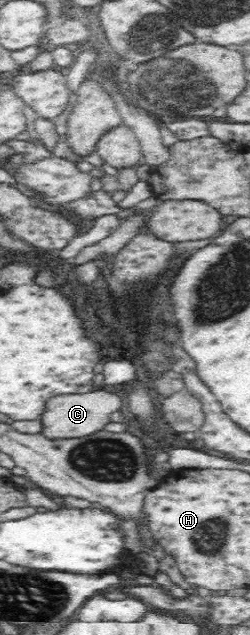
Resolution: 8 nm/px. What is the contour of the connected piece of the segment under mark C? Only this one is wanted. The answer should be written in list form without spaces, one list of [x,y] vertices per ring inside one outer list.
[[[97,388],[93,392],[84,394],[61,394],[48,400],[43,416],[40,421],[43,423],[43,434],[47,438],[79,438],[103,430],[107,424],[107,412],[119,410],[121,395],[117,388]]]

